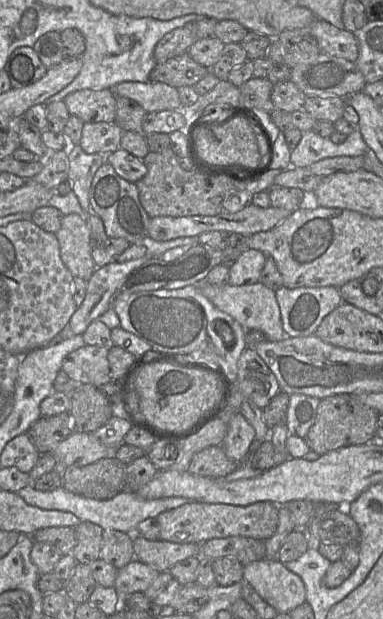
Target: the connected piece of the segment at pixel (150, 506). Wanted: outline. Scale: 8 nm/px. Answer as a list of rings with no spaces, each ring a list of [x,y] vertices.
[[[31,484],[20,489],[17,494],[29,505],[47,510],[60,510],[74,514],[80,521],[92,522],[103,530],[114,529],[125,533],[135,533],[137,525],[147,519],[156,518],[162,512],[177,508],[187,503],[221,503],[219,502],[195,502],[194,499],[176,496],[152,500],[145,500],[135,492],[122,490],[111,499],[97,500],[86,498],[67,491],[60,486],[52,491],[39,491]]]

